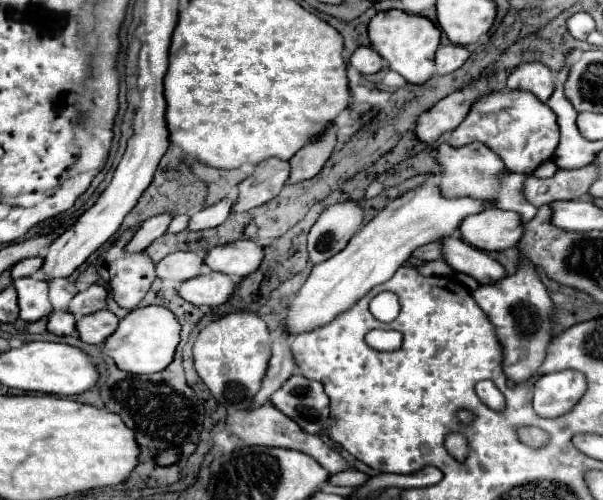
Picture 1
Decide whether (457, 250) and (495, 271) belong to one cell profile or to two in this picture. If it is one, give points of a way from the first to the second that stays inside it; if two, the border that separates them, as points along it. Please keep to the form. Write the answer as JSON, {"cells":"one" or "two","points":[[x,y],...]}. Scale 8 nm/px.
{"cells":"one","points":[[488,265]]}

